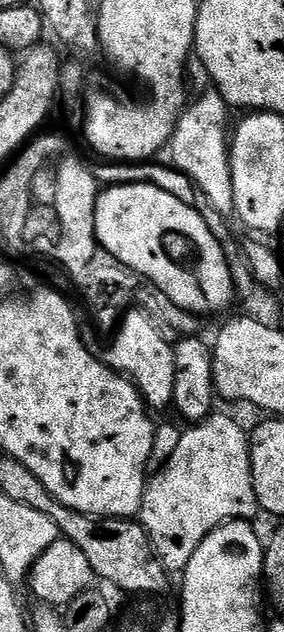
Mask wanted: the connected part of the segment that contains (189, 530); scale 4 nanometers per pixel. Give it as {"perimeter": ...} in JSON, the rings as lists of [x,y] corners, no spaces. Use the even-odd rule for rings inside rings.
{"perimeter":[[[216,411],[211,417],[193,424],[176,441],[168,462],[147,478],[138,514],[138,522],[148,533],[157,558],[169,575],[183,574],[194,551],[220,525],[227,521],[246,521],[258,513],[252,478],[252,447],[245,426],[228,417],[227,412]]]}

